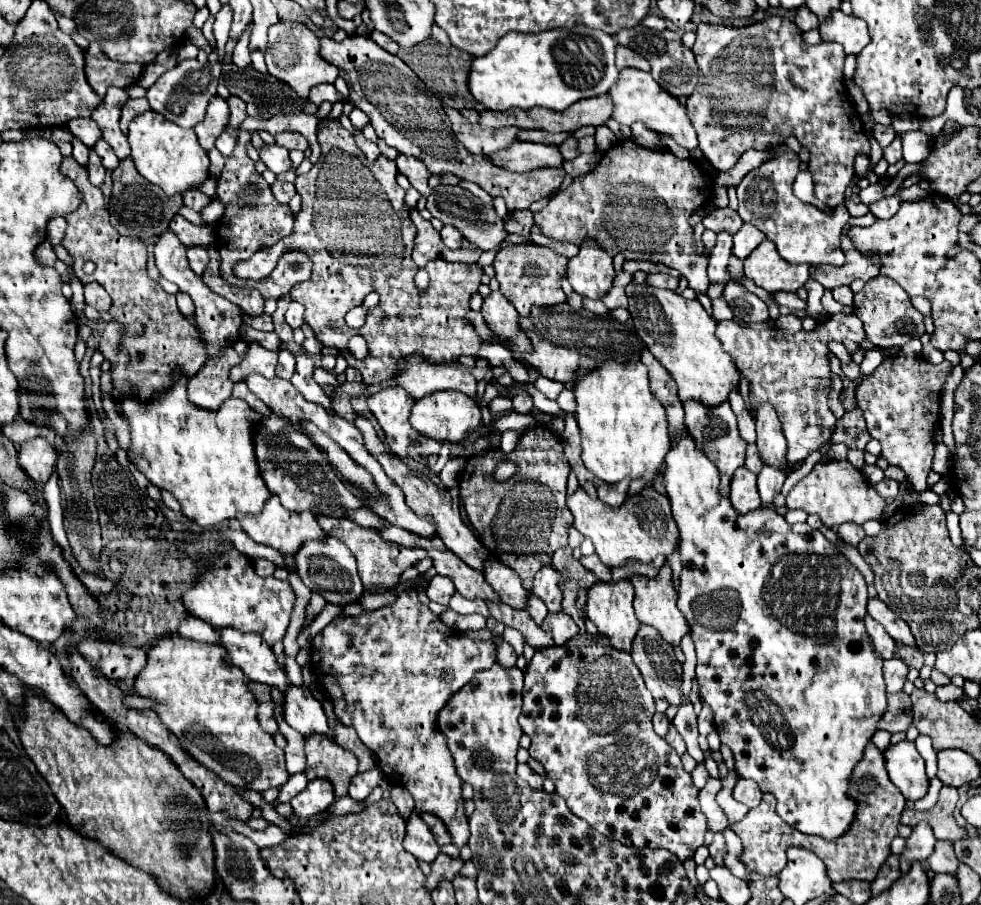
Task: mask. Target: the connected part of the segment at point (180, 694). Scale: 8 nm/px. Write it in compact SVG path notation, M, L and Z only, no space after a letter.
M174 635L150 647L148 663L140 671L140 677L136 677L136 693L140 693L140 697L148 697L168 705L168 709L160 711L162 723L180 739L184 749L198 763L238 789L254 789L258 793L264 793L270 787L282 787L290 775L284 765L284 751L276 747L272 735L258 723L258 703L246 683L248 679L244 677L244 673L240 673L240 669L226 661L226 649L222 649L220 645L206 645Z

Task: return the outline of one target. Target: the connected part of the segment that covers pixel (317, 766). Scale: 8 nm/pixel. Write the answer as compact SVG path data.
M320 735L306 737L304 749L306 749L306 777L328 779L332 783L334 795L338 799L346 797L350 779L358 773L356 755Z

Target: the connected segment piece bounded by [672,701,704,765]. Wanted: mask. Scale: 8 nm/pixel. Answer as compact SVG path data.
M686 701L686 703L678 709L678 713L676 713L672 725L674 725L674 727L678 729L678 733L684 737L684 743L686 743L688 753L694 757L694 761L696 761L698 765L702 765L702 763L704 763L704 753L702 753L700 747L698 747L696 713L694 713L690 701Z

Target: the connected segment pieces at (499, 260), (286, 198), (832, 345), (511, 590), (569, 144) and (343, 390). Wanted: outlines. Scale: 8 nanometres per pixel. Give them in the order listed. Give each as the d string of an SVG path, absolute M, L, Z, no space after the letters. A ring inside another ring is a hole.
M512 245L504 247L496 253L494 269L496 279L500 283L500 293L516 307L516 311L522 317L528 317L532 307L552 307L566 301L566 295L562 291L562 277L566 273L568 259L554 253L548 247L542 245Z
M278 180L271 185L271 190L276 200L282 204L288 204L291 198L296 194L293 183L283 183Z
M830 339L830 341L828 341L828 349L840 359L840 363L850 363L850 355L848 355L848 351L846 351L846 347L844 347L842 343Z
M496 561L496 565L488 565L488 569L484 569L484 577L490 587L500 595L502 603L514 609L526 609L530 593L522 587L520 577L512 569Z
M566 137L566 139L558 145L558 149L560 149L560 153L562 153L564 159L574 159L574 157L578 155L576 147L578 147L578 141L576 141L574 137Z
M346 383L342 385L340 389L334 389L334 397L332 397L332 405L336 409L336 413L342 417L342 419L348 419L350 423L356 421L358 413L352 409L350 405L350 399L352 397L360 397L360 395L366 395L368 391L368 385L366 383Z

